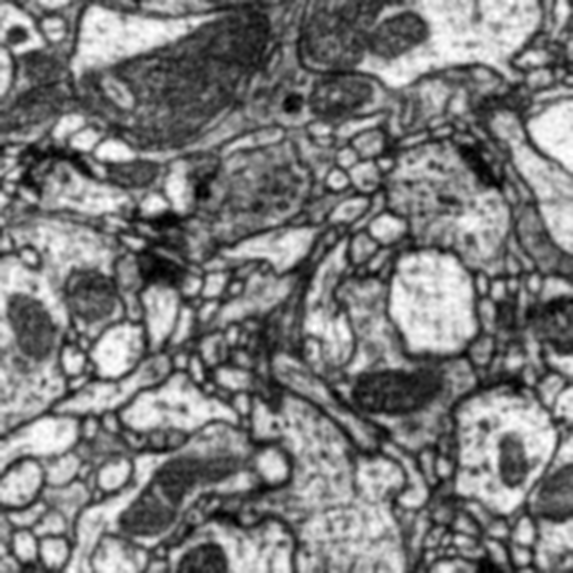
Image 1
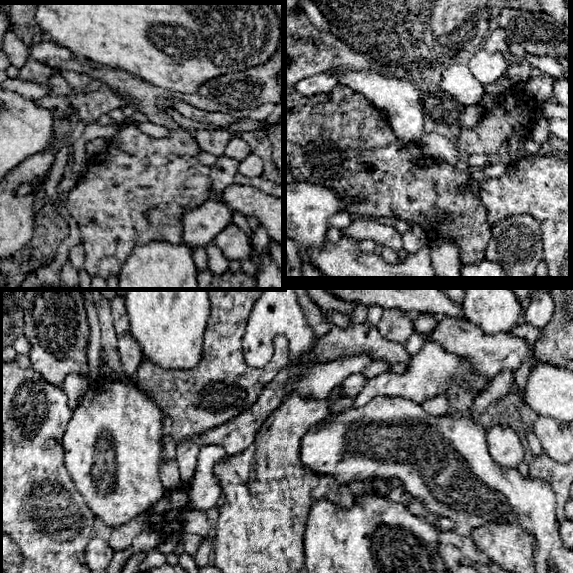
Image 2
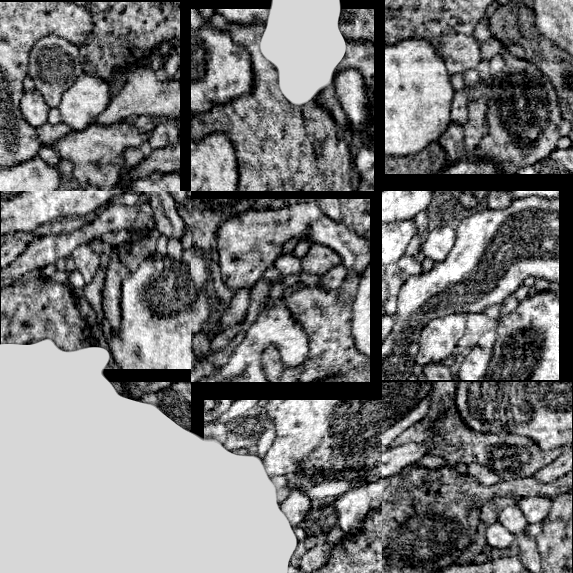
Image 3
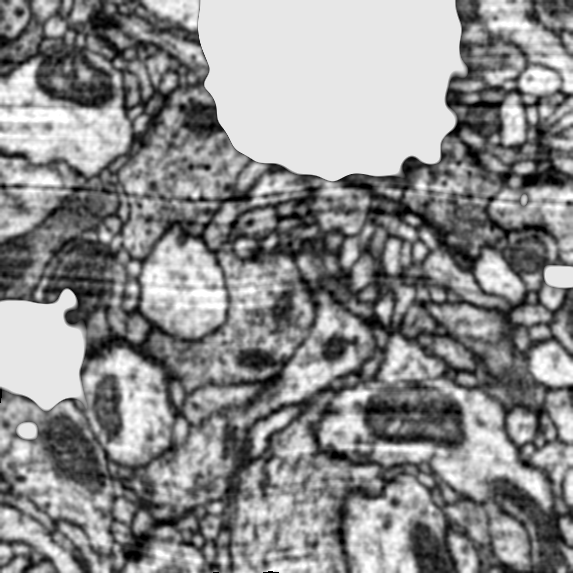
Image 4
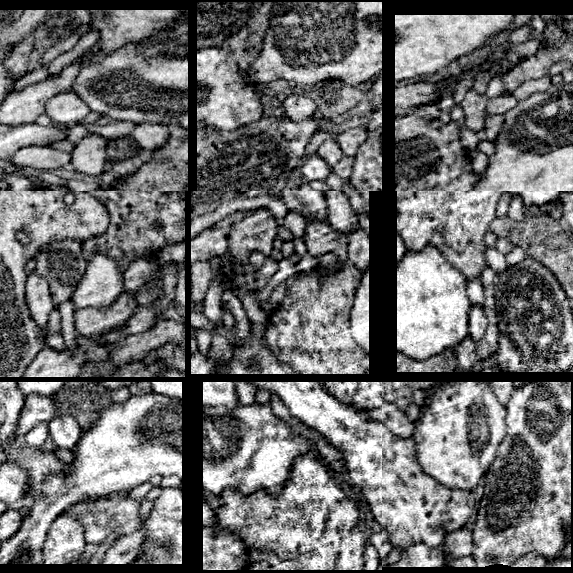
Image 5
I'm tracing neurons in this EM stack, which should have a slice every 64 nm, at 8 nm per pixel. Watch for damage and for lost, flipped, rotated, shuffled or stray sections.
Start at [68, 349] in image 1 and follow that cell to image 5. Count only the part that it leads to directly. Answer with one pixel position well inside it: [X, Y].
[38, 300]

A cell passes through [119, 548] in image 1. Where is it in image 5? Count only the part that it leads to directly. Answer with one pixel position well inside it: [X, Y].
[64, 539]

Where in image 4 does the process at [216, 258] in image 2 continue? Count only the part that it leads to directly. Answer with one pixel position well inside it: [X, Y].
[246, 248]

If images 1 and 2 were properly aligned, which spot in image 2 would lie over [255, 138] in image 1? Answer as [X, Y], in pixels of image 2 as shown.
[327, 83]

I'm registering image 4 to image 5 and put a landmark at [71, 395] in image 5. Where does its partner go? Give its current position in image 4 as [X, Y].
[517, 385]

